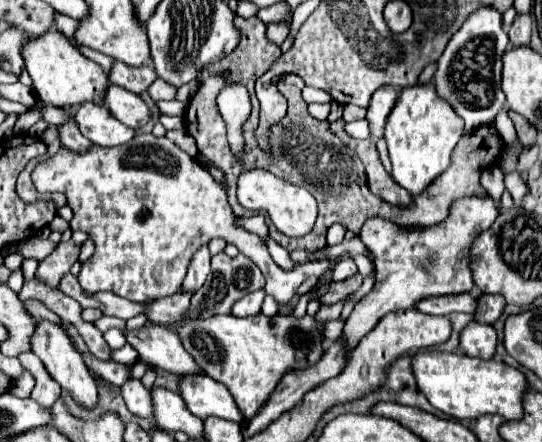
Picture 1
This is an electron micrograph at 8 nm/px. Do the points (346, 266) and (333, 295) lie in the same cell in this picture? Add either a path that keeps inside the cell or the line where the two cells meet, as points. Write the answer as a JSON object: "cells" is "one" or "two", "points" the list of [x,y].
{"cells":"two","points":[[333,281],[343,282],[344,280],[347,280],[348,278],[351,278],[352,276],[355,276],[357,273],[359,273]]}

